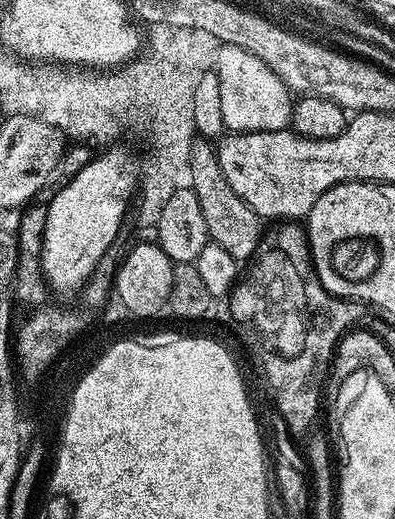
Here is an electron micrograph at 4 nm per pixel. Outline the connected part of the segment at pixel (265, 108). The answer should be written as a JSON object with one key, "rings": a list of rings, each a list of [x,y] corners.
{"rings":[[[224,43],[219,46],[214,66],[218,75],[218,111],[231,132],[284,131],[291,126],[295,105],[292,92],[260,57]]]}

